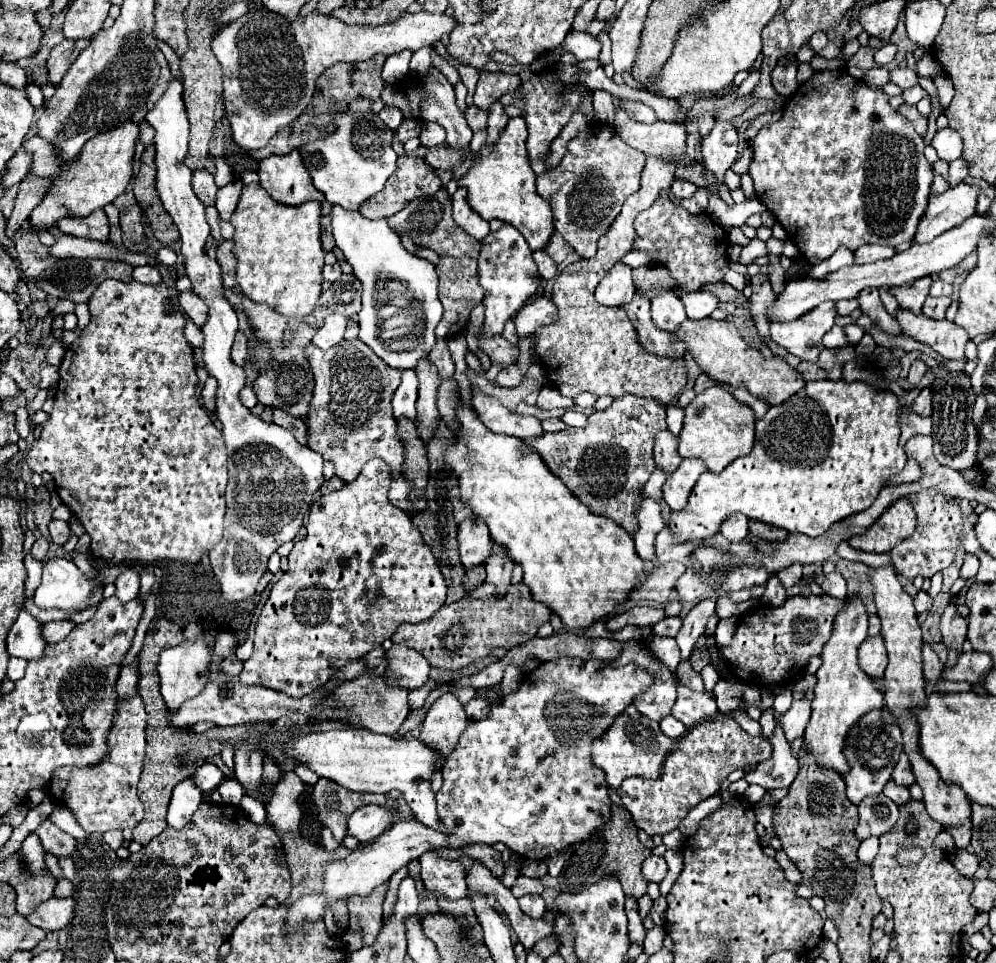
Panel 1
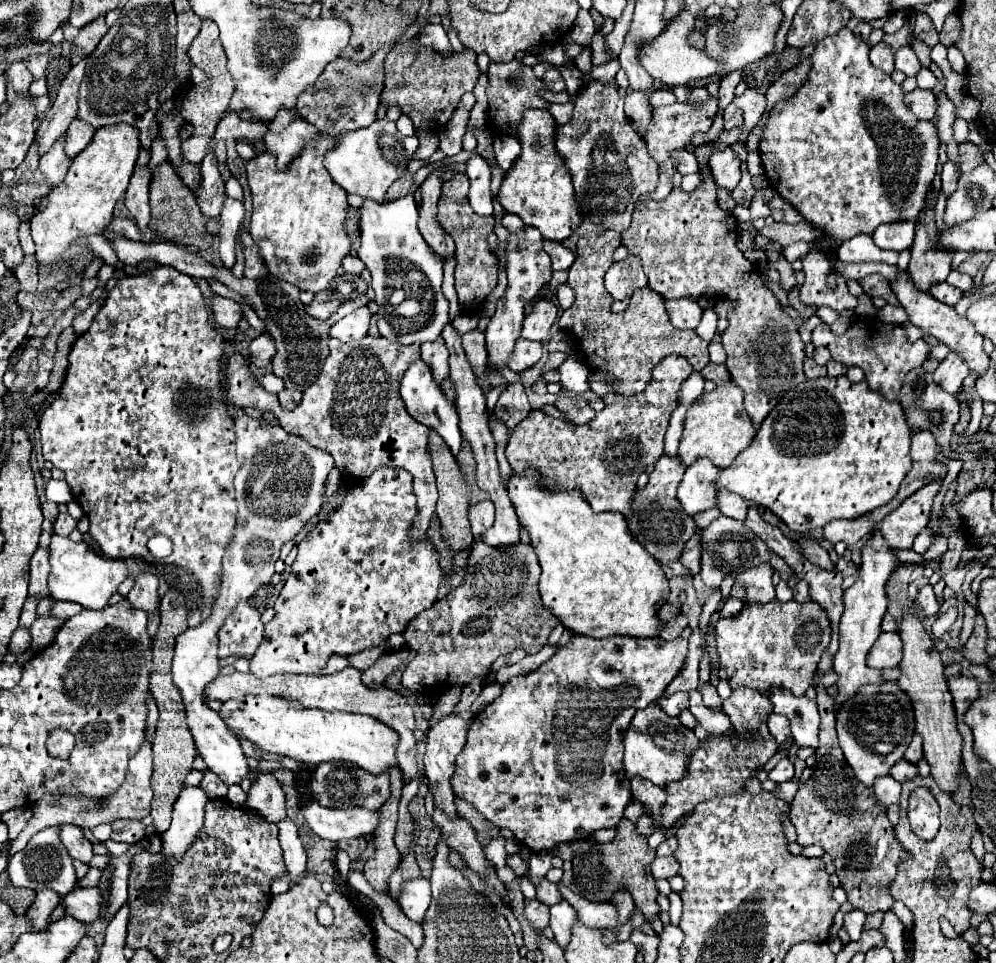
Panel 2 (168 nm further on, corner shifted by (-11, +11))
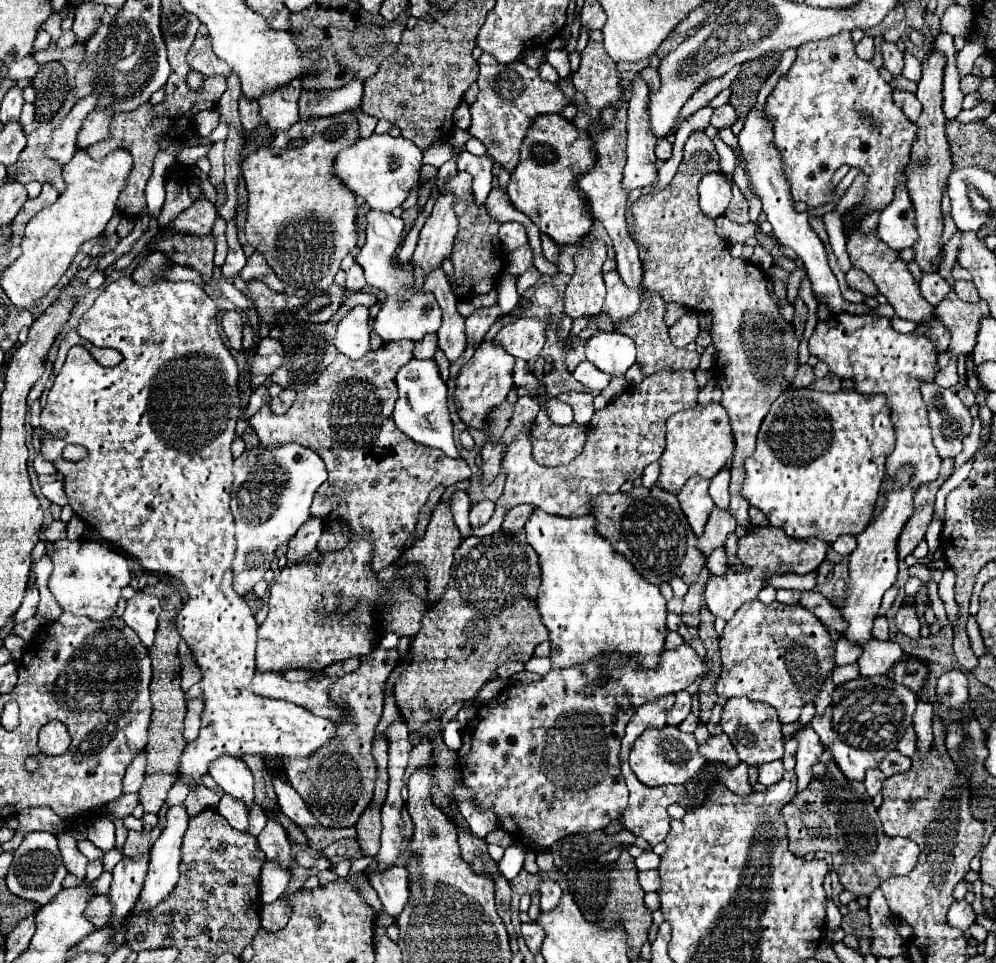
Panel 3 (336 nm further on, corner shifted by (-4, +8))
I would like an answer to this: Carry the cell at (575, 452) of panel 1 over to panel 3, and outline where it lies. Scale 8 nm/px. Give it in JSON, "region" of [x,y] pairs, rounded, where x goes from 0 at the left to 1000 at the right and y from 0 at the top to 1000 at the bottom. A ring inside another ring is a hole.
{"region":[[[666,383],[658,389],[648,391],[642,400],[632,402],[623,412],[613,416],[607,425],[597,427],[591,439],[589,460],[585,470],[571,483],[545,485],[533,475],[533,441],[521,450],[515,462],[509,464],[505,485],[509,489],[509,502],[499,518],[497,535],[485,545],[475,547],[473,556],[487,558],[503,549],[505,537],[523,522],[533,522],[539,529],[563,535],[563,537],[583,537],[591,533],[591,520],[603,512],[619,512],[621,506],[632,499],[632,495],[644,495],[652,481],[658,481],[668,466],[668,437],[672,431],[694,425],[700,418],[700,396],[694,385],[672,385]]]}

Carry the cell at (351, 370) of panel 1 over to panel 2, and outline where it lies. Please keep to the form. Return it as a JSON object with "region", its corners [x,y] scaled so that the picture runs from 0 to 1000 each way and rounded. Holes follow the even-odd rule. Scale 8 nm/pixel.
{"region":[[[365,349],[361,355],[349,355],[349,357],[343,357],[335,351],[331,351],[329,359],[331,359],[331,370],[325,376],[323,388],[309,405],[305,405],[303,420],[297,422],[297,426],[289,428],[289,426],[281,424],[277,409],[269,409],[257,399],[257,395],[255,395],[253,386],[247,382],[247,376],[245,376],[241,366],[233,368],[225,380],[227,415],[235,422],[247,424],[253,420],[263,428],[267,428],[267,426],[275,428],[281,442],[287,449],[299,451],[305,457],[309,457],[311,463],[327,467],[329,471],[333,471],[337,486],[343,490],[345,496],[363,498],[369,492],[373,492],[373,488],[380,484],[400,484],[400,486],[410,488],[416,494],[416,513],[420,519],[420,536],[416,540],[414,561],[422,561],[428,555],[430,542],[436,534],[440,509],[438,509],[438,498],[436,498],[434,480],[432,480],[432,471],[430,471],[430,444],[422,442],[420,438],[414,438],[414,434],[410,434],[410,428],[406,426],[406,417],[402,413],[402,407],[400,407],[402,395],[404,395],[406,386],[410,384],[410,380],[416,378],[418,374],[422,374],[422,359],[420,357],[404,359],[400,355],[388,355],[388,351],[382,351],[382,349],[380,351]]]}

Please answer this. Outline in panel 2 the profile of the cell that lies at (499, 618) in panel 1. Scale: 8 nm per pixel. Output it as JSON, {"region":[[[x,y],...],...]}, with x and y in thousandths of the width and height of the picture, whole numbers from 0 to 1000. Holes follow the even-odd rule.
{"region":[[[480,561],[474,567],[474,575],[470,579],[470,596],[466,604],[456,611],[450,619],[436,625],[432,633],[422,636],[404,656],[408,669],[418,677],[412,692],[408,692],[404,710],[410,717],[430,719],[430,712],[448,712],[462,710],[468,712],[476,704],[490,700],[490,692],[504,679],[512,679],[516,673],[526,673],[530,679],[538,679],[548,667],[560,642],[546,631],[540,617],[540,600],[542,586],[538,573],[532,565],[518,565],[508,569],[496,569],[488,563]]]}

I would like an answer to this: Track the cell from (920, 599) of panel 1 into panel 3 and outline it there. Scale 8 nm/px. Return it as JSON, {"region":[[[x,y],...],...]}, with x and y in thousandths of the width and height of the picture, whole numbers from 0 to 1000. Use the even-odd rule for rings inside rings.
{"region":[[[913,628],[913,630],[905,630],[903,634],[901,634],[901,639],[899,639],[899,649],[901,649],[901,653],[907,657],[907,659],[911,659],[911,661],[915,661],[915,664],[921,664],[923,661],[923,643],[921,643],[921,639],[919,639],[919,632]]]}

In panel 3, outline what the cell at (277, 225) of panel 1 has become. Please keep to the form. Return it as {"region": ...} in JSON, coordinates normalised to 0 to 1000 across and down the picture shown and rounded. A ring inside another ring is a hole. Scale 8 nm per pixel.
{"region":[[[354,113],[334,121],[302,124],[286,138],[278,138],[272,153],[262,153],[244,165],[250,198],[248,252],[262,261],[278,288],[296,300],[316,300],[324,290],[334,292],[344,267],[358,254],[356,202],[334,180],[338,159],[358,144],[360,124]]]}

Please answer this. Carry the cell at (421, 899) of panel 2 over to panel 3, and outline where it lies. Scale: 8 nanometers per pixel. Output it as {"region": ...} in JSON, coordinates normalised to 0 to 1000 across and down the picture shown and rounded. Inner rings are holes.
{"region":[[[395,898],[395,900],[389,900],[387,904],[379,904],[379,907],[366,904],[366,911],[368,911],[370,919],[374,919],[374,923],[379,925],[385,946],[391,948],[393,952],[399,952],[411,934],[409,902],[405,898]]]}

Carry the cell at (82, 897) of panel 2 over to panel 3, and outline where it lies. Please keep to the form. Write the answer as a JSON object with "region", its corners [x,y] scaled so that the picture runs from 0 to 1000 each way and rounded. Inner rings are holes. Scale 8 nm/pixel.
{"region":[[[97,929],[89,936],[87,940],[87,954],[95,961],[95,963],[105,963],[111,956],[113,950],[113,940],[109,936],[107,929]]]}

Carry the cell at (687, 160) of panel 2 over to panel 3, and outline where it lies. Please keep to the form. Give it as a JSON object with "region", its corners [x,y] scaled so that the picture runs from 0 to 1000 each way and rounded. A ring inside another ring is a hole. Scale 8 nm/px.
{"region":[[[660,144],[660,151],[658,151],[658,161],[660,161],[660,165],[670,167],[670,165],[674,163],[674,157],[676,157],[676,151],[674,151],[670,144]]]}

